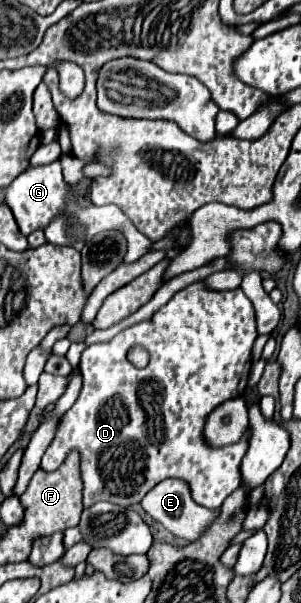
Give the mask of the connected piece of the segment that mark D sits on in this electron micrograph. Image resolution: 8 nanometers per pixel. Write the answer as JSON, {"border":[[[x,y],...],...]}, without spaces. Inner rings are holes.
{"border":[[[195,282],[191,286],[187,286],[185,290],[179,290],[175,292],[175,296],[165,304],[165,308],[157,310],[149,320],[143,320],[139,324],[133,324],[125,330],[121,330],[113,340],[109,342],[97,342],[97,344],[89,344],[83,354],[81,354],[81,362],[79,362],[79,372],[83,376],[83,388],[81,388],[81,394],[79,398],[75,400],[75,404],[61,416],[59,424],[57,424],[57,430],[55,430],[55,436],[49,444],[49,448],[45,450],[43,454],[43,460],[41,460],[41,468],[51,472],[55,468],[59,468],[67,454],[71,450],[77,450],[81,454],[81,460],[83,460],[83,506],[89,508],[93,506],[95,502],[101,502],[101,500],[107,500],[107,502],[113,502],[113,504],[119,504],[119,506],[131,506],[131,504],[137,504],[141,502],[141,498],[161,480],[165,478],[183,478],[189,482],[191,490],[193,490],[193,500],[197,500],[201,506],[205,508],[217,508],[223,504],[223,500],[237,490],[237,486],[241,484],[241,476],[239,476],[239,464],[241,464],[241,458],[245,456],[245,450],[247,450],[247,444],[245,440],[241,440],[241,444],[231,444],[227,448],[209,448],[207,444],[203,444],[203,436],[201,436],[201,430],[203,430],[203,424],[207,414],[219,406],[221,402],[225,400],[231,400],[231,398],[239,398],[247,386],[247,378],[249,378],[249,366],[251,366],[251,346],[257,338],[257,330],[255,330],[255,314],[253,314],[253,304],[251,300],[243,294],[241,288],[235,288],[235,290],[225,290],[225,292],[217,292],[217,290],[207,290],[201,282]],[[133,346],[141,346],[149,352],[151,360],[149,364],[139,370],[135,368],[129,360],[127,360],[127,352],[133,348]]]}

